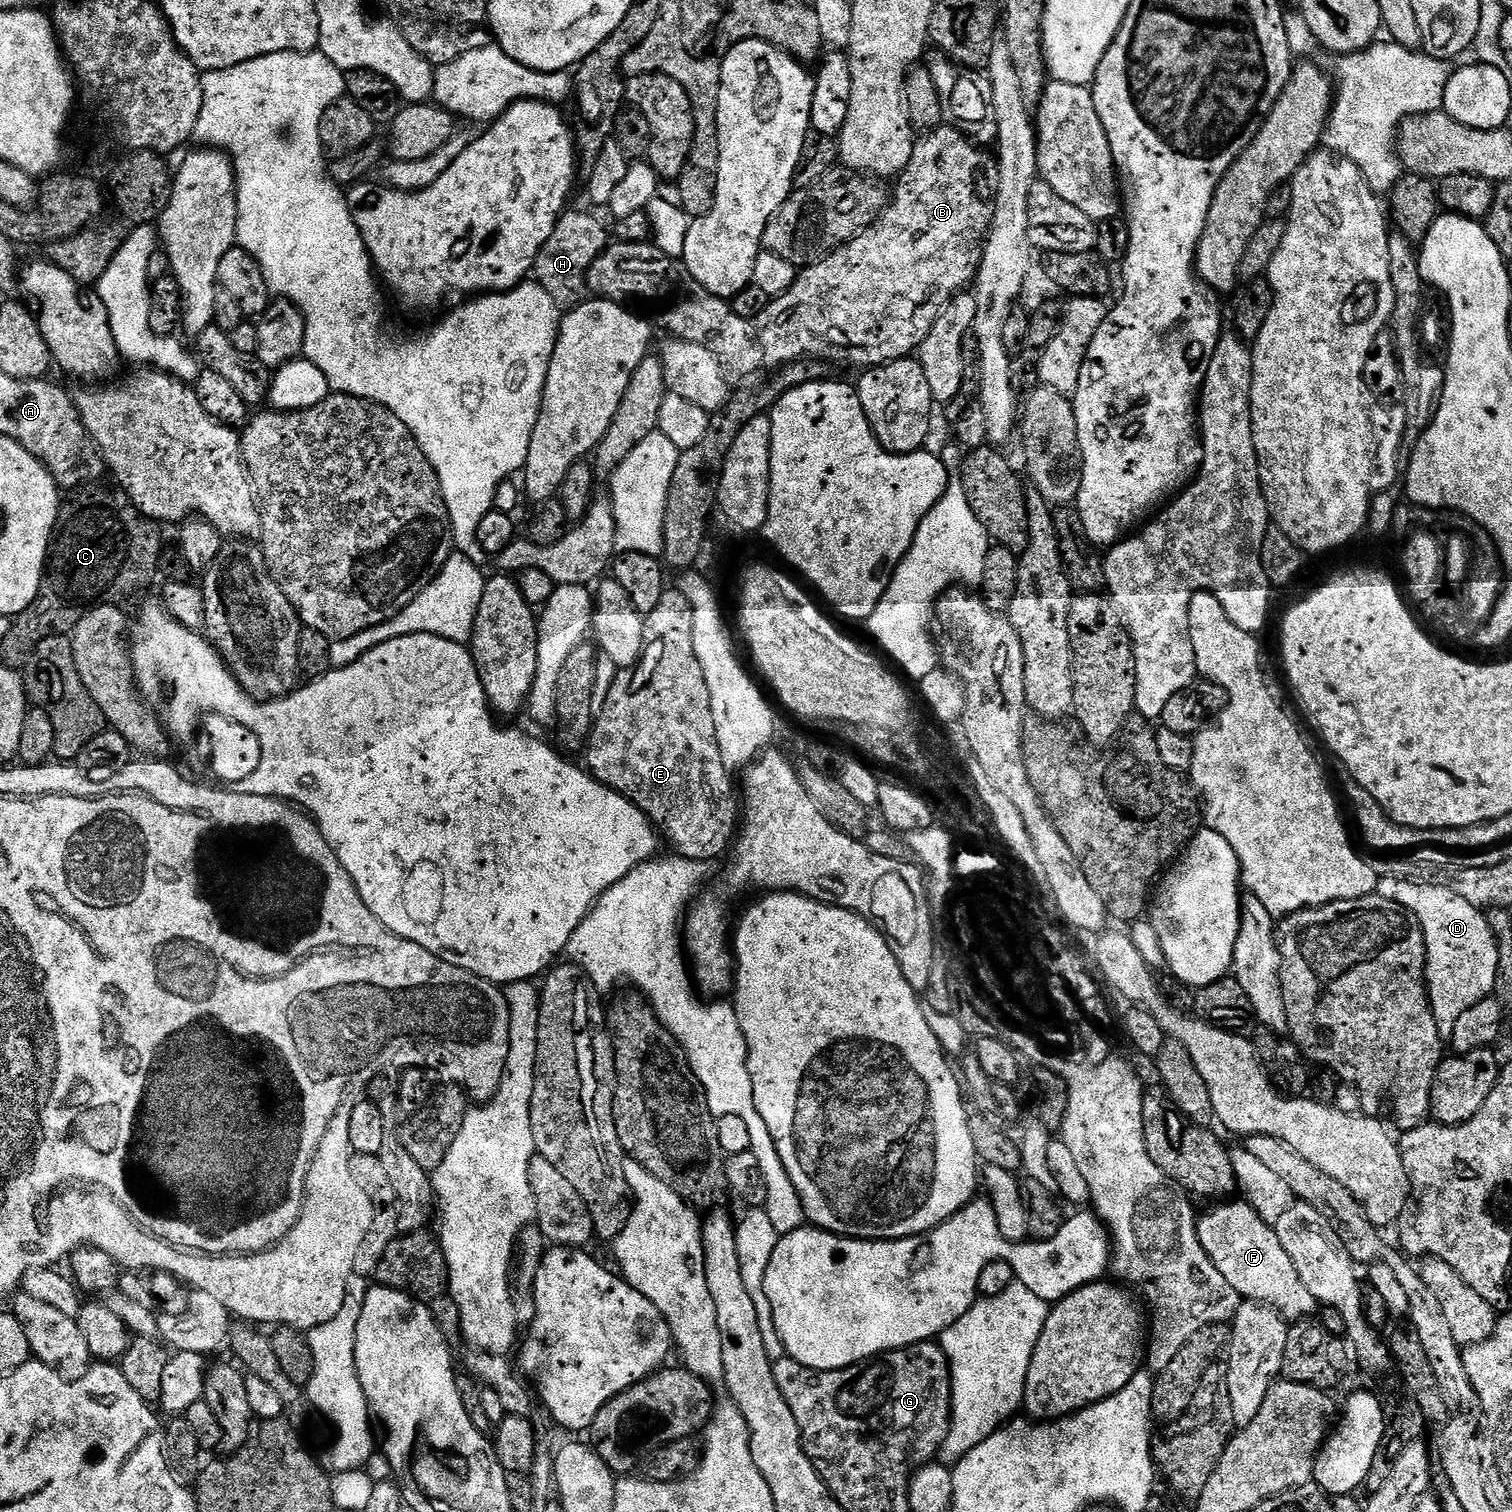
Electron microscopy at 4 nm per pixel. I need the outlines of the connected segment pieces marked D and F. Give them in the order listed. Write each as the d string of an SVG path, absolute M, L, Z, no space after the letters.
M1391 874L1379 877L1375 895L1408 909L1424 931L1424 978L1428 985L1428 1004L1441 1037L1451 1037L1458 1017L1478 1002L1489 999L1495 990L1499 946L1481 909L1470 906L1454 890L1420 885Z
M1224 1202L1209 1207L1212 1209L1196 1221L1196 1237L1200 1239L1202 1250L1206 1250L1210 1262L1218 1266L1218 1274L1222 1274L1222 1278L1226 1278L1226 1282L1230 1282L1230 1286L1234 1286L1234 1290L1245 1301L1270 1306L1289 1322L1315 1317L1318 1305L1314 1294L1310 1294L1310 1289L1302 1282L1294 1262L1290 1262L1290 1254L1286 1254L1286 1249L1282 1247L1282 1242L1278 1242L1275 1227L1263 1220L1248 1203L1232 1203Z

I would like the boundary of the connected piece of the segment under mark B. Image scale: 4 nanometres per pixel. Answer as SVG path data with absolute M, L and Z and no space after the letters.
M941 126L925 131L921 136L924 137L921 140L919 137L913 143L910 162L895 181L895 184L897 183L896 192L894 188L888 206L880 213L879 218L868 228L857 231L855 238L848 241L848 243L831 249L823 260L817 260L815 264L807 265L797 275L794 286L790 286L790 290L786 290L786 294L769 299L768 305L762 310L762 314L758 314L754 318L738 318L738 314L734 314L731 303L723 296L710 294L710 290L703 288L688 273L687 268L684 267L679 259L656 254L653 260L644 260L644 249L646 248L643 243L609 243L602 255L590 266L588 271L588 291L593 297L617 302L628 302L631 296L636 300L660 300L664 296L664 284L673 284L676 287L676 305L673 306L672 313L668 316L668 328L672 331L669 333L675 339L694 342L698 346L706 346L706 350L710 350L710 354L714 354L714 358L718 358L725 376L732 382L740 382L745 378L755 377L752 376L755 372L764 372L767 368L772 368L771 370L779 369L783 365L791 364L793 360L804 357L819 358L824 362L837 360L840 364L844 364L849 360L852 364L864 364L863 366L875 366L890 360L903 360L911 357L919 349L920 344L926 338L926 334L930 334L930 326L934 326L940 309L946 307L952 301L953 296L965 291L975 281L976 272L980 268L980 259L984 253L984 242L988 234L988 227L992 225L994 192L990 186L995 186L998 182L998 166L993 153L985 150L983 147L974 146L973 141L969 140L960 129L951 126Z

